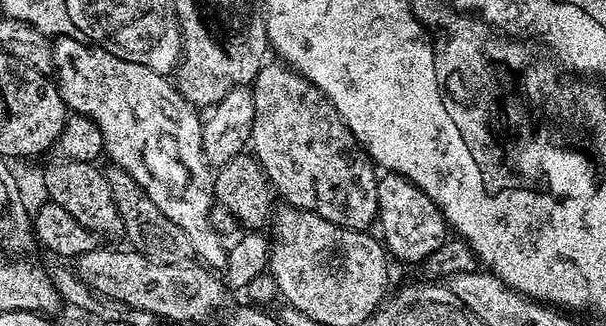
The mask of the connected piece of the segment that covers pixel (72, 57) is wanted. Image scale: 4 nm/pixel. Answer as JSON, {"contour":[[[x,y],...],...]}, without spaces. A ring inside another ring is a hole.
{"contour":[[[80,36],[58,37],[52,42],[53,73],[65,101],[66,110],[81,114],[94,121],[102,133],[104,156],[112,164],[123,167],[147,195],[151,195],[155,207],[171,219],[183,231],[187,231],[187,239],[191,239],[194,258],[204,263],[210,270],[224,270],[227,245],[221,241],[222,234],[211,223],[209,213],[215,204],[213,199],[214,170],[203,155],[203,135],[201,134],[202,118],[197,117],[198,110],[183,100],[176,84],[166,74],[151,71],[151,67],[143,67],[139,63],[131,63],[127,59],[119,59],[105,49],[98,49],[86,43]]]}

